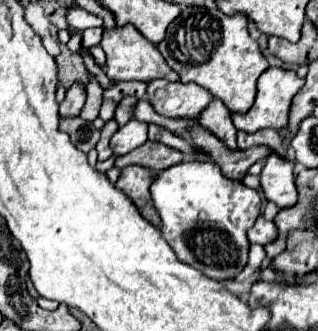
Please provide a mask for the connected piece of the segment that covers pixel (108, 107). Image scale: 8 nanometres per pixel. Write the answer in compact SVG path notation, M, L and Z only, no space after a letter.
M81 46L81 51L86 69L90 74L97 78L104 89L103 104L101 105L99 112L99 117L104 122L114 118L116 106L120 103L123 97L127 95L135 95L138 99L142 99L147 88L145 83L140 81L114 82L110 80L104 70L96 64L94 57L88 49Z

